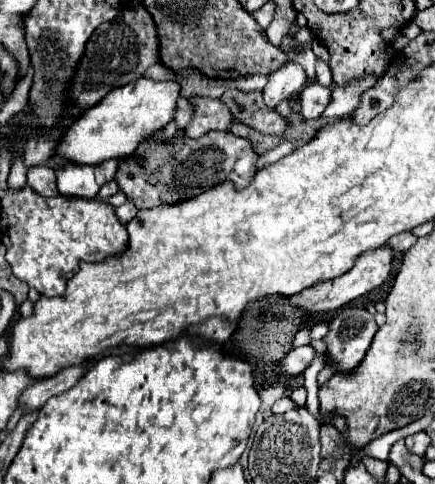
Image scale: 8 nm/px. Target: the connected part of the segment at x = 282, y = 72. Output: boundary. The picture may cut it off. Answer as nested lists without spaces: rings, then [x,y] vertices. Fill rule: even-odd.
[[[286,63],[278,71],[268,77],[266,87],[262,89],[264,103],[268,107],[276,107],[280,101],[288,99],[302,83],[306,81],[306,73],[298,63]]]

